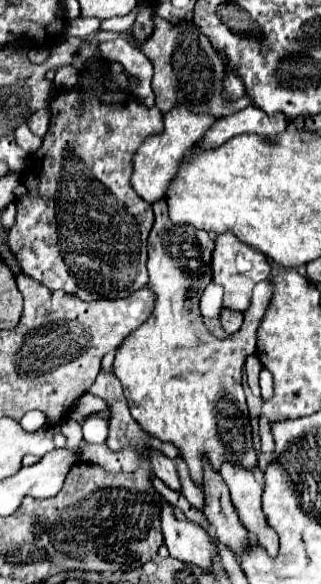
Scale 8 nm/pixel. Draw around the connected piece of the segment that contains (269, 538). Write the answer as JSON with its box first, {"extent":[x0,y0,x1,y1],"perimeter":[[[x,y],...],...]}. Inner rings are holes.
{"extent":[221,461,279,555],"perimeter":[[[223,461],[221,475],[229,485],[231,501],[241,521],[245,523],[247,531],[255,535],[255,539],[259,539],[259,543],[263,543],[267,551],[271,551],[271,555],[275,555],[279,547],[279,539],[275,539],[275,533],[271,531],[271,527],[267,527],[267,521],[263,519],[263,511],[261,511],[263,485],[259,483],[257,471],[245,469],[243,465],[233,461]]]}

